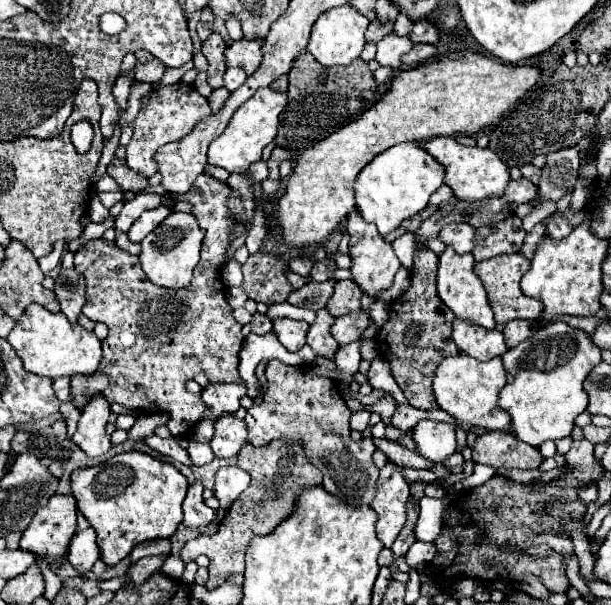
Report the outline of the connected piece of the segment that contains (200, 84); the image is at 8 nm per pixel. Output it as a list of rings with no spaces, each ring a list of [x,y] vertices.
[[[201,72],[197,75],[196,80],[194,82],[194,87],[205,98],[208,98],[213,91],[213,89],[207,82],[206,72]]]

